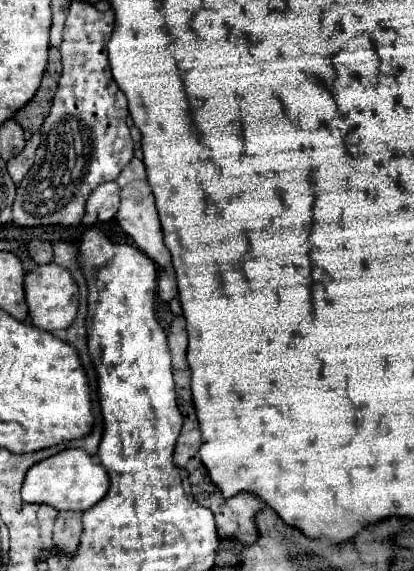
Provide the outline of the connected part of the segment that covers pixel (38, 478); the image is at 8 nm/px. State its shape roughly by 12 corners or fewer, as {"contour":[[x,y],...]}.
{"contour":[[84,449],[34,465],[26,503],[86,511],[110,487]]}

